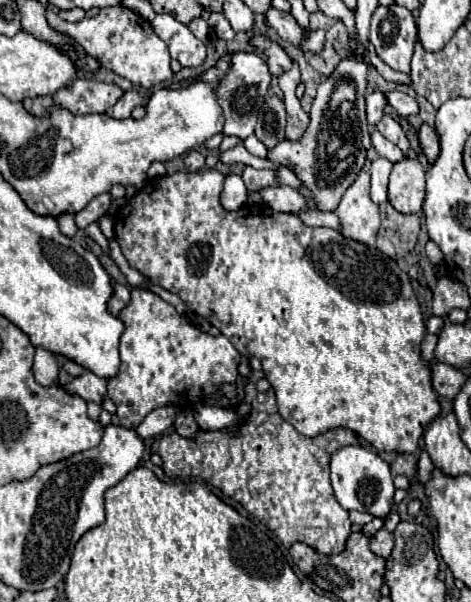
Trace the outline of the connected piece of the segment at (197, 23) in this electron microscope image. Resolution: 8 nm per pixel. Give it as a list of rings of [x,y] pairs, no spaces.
[[[194,18],[188,28],[192,30],[192,34],[198,38],[198,40],[206,40],[206,34],[208,34],[208,24],[204,18]]]

